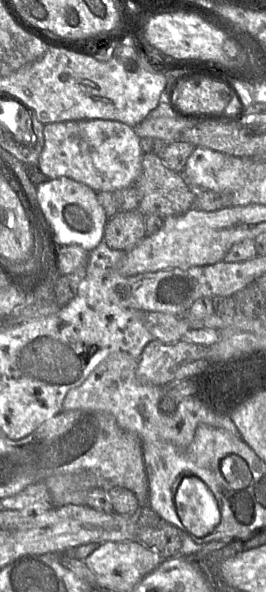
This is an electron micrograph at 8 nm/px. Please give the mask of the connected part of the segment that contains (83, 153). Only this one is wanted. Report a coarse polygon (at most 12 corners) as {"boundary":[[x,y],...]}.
{"boundary":[[112,120],[49,123],[38,167],[96,192],[134,185],[143,152]]}

